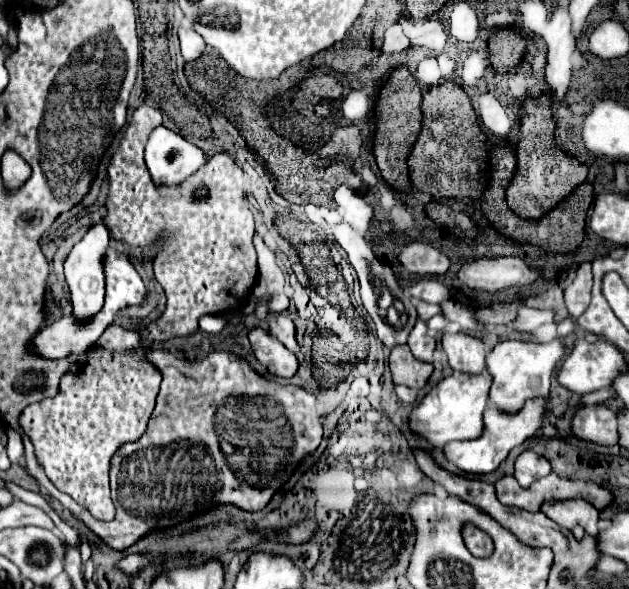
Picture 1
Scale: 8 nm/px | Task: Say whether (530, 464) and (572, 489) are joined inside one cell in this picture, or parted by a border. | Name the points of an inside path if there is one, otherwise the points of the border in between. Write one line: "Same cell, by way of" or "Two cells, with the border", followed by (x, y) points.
Two cells, with the border (514, 475), (517, 479), (517, 482), (522, 487), (530, 488), (533, 482), (536, 482), (537, 480), (540, 480), (541, 478), (548, 476), (552, 471)

